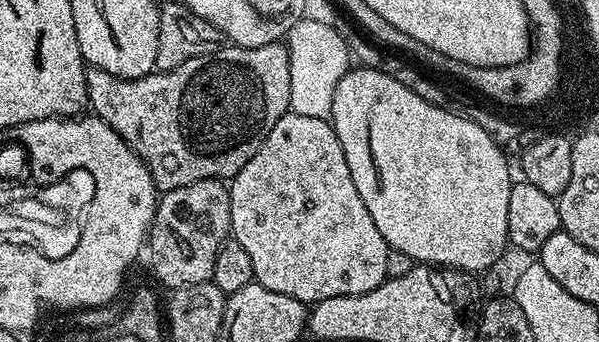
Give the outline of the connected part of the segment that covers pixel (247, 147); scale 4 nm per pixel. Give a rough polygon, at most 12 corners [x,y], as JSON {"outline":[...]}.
{"outline":[[223,45],[89,110],[165,193],[229,181],[290,111],[290,50]]}

